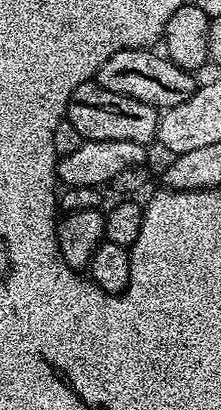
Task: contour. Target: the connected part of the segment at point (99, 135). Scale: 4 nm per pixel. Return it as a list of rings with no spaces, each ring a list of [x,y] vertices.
[[[95,81],[78,85],[68,98],[66,122],[78,129],[81,140],[138,141],[148,145],[156,139],[161,112],[150,103],[143,103],[122,93],[110,93]]]

